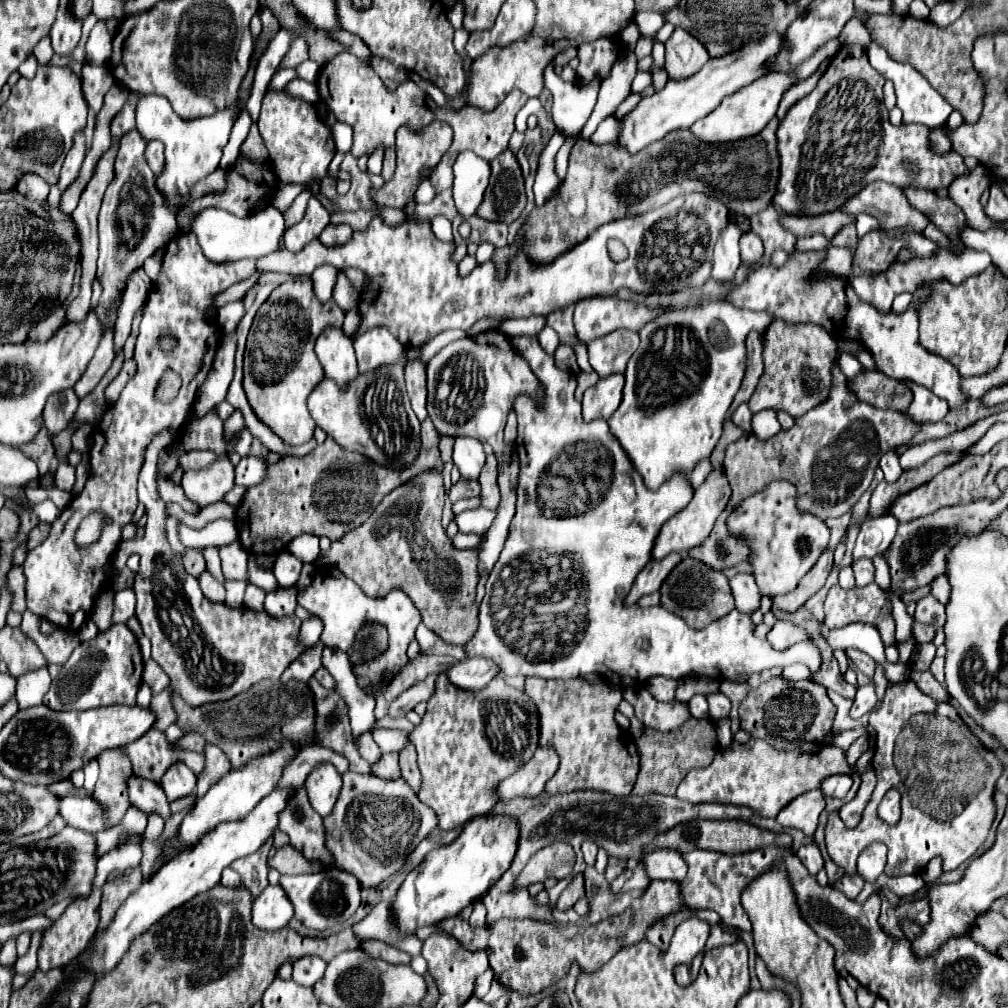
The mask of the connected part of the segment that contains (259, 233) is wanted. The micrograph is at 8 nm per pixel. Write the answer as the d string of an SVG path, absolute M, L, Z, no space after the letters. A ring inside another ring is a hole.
M272 205L256 215L248 215L242 219L218 209L206 209L192 221L192 233L198 237L198 243L210 261L260 259L264 255L270 255L276 251L282 231L284 231L284 217ZM234 221L238 231L234 231Z

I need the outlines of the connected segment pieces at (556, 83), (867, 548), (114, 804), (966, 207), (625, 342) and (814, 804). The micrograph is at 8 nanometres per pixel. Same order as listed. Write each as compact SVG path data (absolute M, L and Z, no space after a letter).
M552 63L544 71L546 87L552 93L552 121L556 129L564 135L564 139L578 139L594 105L598 87L580 87L570 89L566 81L562 81L552 71Z
M890 515L868 517L860 527L856 547L852 551L852 561L864 559L864 557L872 559L874 555L884 553L890 547L896 535L896 529L898 529L898 521Z
M104 751L98 759L100 763L100 779L96 783L94 801L104 811L106 829L118 825L130 807L126 779L130 773L128 759L120 755L120 751Z
M980 165L970 171L966 179L956 179L956 183L952 183L950 187L950 199L964 211L968 225L978 231L988 231L996 227L996 223L984 215L984 207L980 205L980 198L989 188L990 180L990 173Z
M614 331L588 343L588 361L600 377L612 373L624 373L628 359L640 343L638 333L634 331Z
M816 789L816 791L808 791L808 795L796 797L794 803L788 803L788 807L780 811L776 821L784 827L802 831L804 835L814 835L822 811L824 811L824 797Z

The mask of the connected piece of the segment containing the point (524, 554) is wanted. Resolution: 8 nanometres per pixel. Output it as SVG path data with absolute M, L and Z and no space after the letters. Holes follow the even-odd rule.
M518 335L518 337L510 337L510 341L512 341L512 347L514 347L514 351L516 351L516 353L518 353L518 355L520 355L520 357L522 357L522 359L524 359L524 361L526 361L526 363L528 363L528 365L530 365L530 369L532 369L532 373L534 373L534 375L536 375L536 377L538 377L538 381L540 381L540 383L542 383L542 387L544 387L544 397L542 397L542 399L540 399L540 401L536 401L536 399L532 399L532 397L528 397L528 395L518 395L518 397L516 397L516 399L514 399L514 411L516 411L516 415L518 415L518 439L516 439L516 443L514 443L514 449L516 449L516 451L518 451L518 457L520 457L520 485L518 485L518 501L516 501L516 515L514 515L514 519L512 519L512 525L510 525L510 535L508 535L508 539L506 539L506 545L504 545L504 549L502 549L502 553L500 553L500 559L498 559L498 563L496 563L496 565L494 565L494 569L492 569L492 573L490 573L490 577L488 577L488 583L486 583L486 595L484 595L484 601L482 601L482 603L480 603L480 627L478 627L478 631L476 631L476 635L474 635L474 639L470 639L470 641L468 641L468 645L466 645L466 651L468 651L468 657L482 657L482 659L496 659L496 663L500 663L500 669L502 669L502 673L504 673L504 675L524 675L524 677L542 677L542 679L570 679L570 677L584 677L584 675L588 675L588 673L598 673L598 675L600 675L600 677L602 677L602 679L606 679L606 681L608 681L608 683L612 683L612 685L618 685L618 687L622 687L622 685L624 685L624 687L634 687L634 685L642 685L642 683L644 683L644 681L646 681L646 679L650 679L650 677L656 677L656 675L662 675L662 677L668 677L668 679L682 679L682 677L688 677L688 675L698 675L698 677L718 677L718 679L732 679L732 677L738 677L738 675L752 675L752 673L756 673L756 671L764 671L764 669L770 669L770 667L786 667L786 665L792 665L792 663L804 663L804 665L808 665L808 667L810 667L810 671L814 671L814 673L816 673L816 671L818 671L818 669L820 669L820 665L822 665L822 655L820 655L820 649L818 649L818 647L816 647L816 645L814 645L814 643L810 643L810 641L802 641L802 643L796 643L796 645L794 645L794 647L790 647L790 649L786 649L786 651L774 651L774 649L772 649L772 647L770 647L770 645L768 645L768 643L766 643L766 641L762 641L762 639L758 639L758 637L756 637L756 635L754 635L754 629L756 629L756 625L754 625L754 623L752 623L752 619L750 619L750 617L748 617L748 615L744 615L744 613L740 613L740 611L736 611L736 609L734 609L734 611L730 611L730 613L728 613L728 615L724 615L724 617L720 617L720 619L716 619L716 621L714 621L714 623L710 623L710 625L708 625L708 627L706 627L706 629L702 629L702 631L696 631L696 629L690 629L690 627L688 627L688 625L686 625L686 623L684 623L684 619L680 619L680 617L678 617L678 615L674 615L674 613L670 613L670 611L666 611L666 609L664 609L664 607L650 607L650 609L640 609L640 607L638 607L638 605L626 605L626 603L622 603L622 593L628 593L628 591L630 591L630 585L632 585L632 579L636 579L636 575L638 575L638 573L640 573L640 571L642 571L642 567L644 567L644 565L646 565L646 563L648 563L648 561L650 561L650 557L652 557L652 547L654 547L654 539L656 539L656 537L658 537L658 533L660 533L660 527L662 527L662 525L664 525L664 521L668 521L668 519L670 519L670 517L674 517L674 515L676 515L676 513L680 513L680 511L682 511L682 509L684 509L684 507L686 507L686 505L688 505L688 503L690 503L690 501L692 501L692 497L694 497L694 487L692 487L692 483L690 483L690 479L688 479L688 475L682 475L682 473L674 473L674 475L672 475L672 477L668 477L668 479L666 479L666 481L664 481L664 483L662 483L662 485L660 485L660 489L656 489L656 491L650 491L650 489L648 489L648 487L646 487L646 485L644 485L644 481L642 481L642 477L640 477L640 473L638 473L638 471L636 471L636 467L634 467L634 465L632 465L632 461L630 461L630 457L628 457L628 455L626 455L626 451L624 451L624 449L622 449L622 445L620 445L620 443L618 443L618 441L616 441L616 437L614 437L614 435L612 435L612 433L610 433L610 427L608 427L608 423L606 423L606 421L604 421L604 419L596 419L596 421L584 421L584 419L582 419L582 413L580 413L580 401L576 401L576 397L574 397L574 389L576 389L576 377L574 377L574 375L572 375L572 373L568 373L568 371L562 371L562 369L558 369L558 367L556 367L556 363L554 363L554 357L552 357L552 355L548 355L548 353L546 353L546 351L544 351L544 349L542 349L542 347L540 347L540 343L538 343L538 339L536 339L536 337L528 337L528 335ZM554 489L562 489L562 491L564 491L564 493L562 493L562 495L556 495L556 493L554 493ZM568 561L570 561L570 569L572 569L572 573L570 573L570 575L568 575L568 571L566 571L566 577L564 577L564 569L566 569L566 567L568 567ZM546 571L562 571L562 579L554 579L554 581L552 581L552 577L550 577L550 581L548 581L548 577L546 577L546 587L548 587L548 583L564 583L564 585L566 585L566 587L570 587L570 583L572 583L572 589L576 589L576 593L578 593L578 609L576 609L576 623L574 623L574 625L572 625L572 623L566 623L566 621L564 621L564 623L560 623L560 615L552 615L552 611L548 611L548 607L544 607L544 575L548 575L548 573L546 573ZM528 645L532 645L532 657L544 657L544 661L536 661L536 659L532 659L532 661L528 661L528 659L526 659L526 653L528 653L528 651L530 651L530 647L528 647Z

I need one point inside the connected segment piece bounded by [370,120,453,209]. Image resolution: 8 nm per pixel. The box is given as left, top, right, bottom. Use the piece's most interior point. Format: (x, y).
(414, 152)

